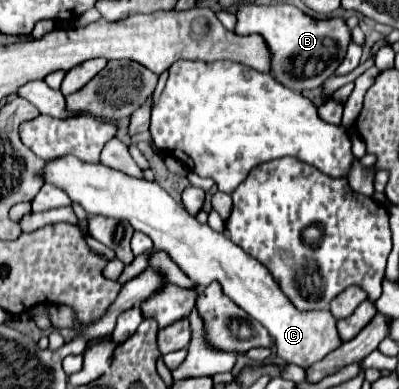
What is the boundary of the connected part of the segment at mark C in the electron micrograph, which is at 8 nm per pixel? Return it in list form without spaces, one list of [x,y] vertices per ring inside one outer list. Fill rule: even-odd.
[[[73,155],[47,161],[37,175],[45,183],[63,189],[73,203],[79,203],[87,211],[89,217],[105,215],[129,221],[133,229],[149,235],[155,243],[155,249],[165,251],[199,287],[219,281],[223,293],[269,331],[275,353],[285,363],[309,369],[311,363],[321,361],[327,353],[343,345],[335,325],[337,321],[329,311],[301,313],[295,305],[291,305],[289,297],[281,293],[281,287],[273,281],[273,275],[269,269],[265,269],[265,265],[261,265],[261,261],[249,257],[249,253],[235,245],[225,233],[217,233],[209,225],[199,223],[155,181],[129,177],[101,163],[85,163]]]

